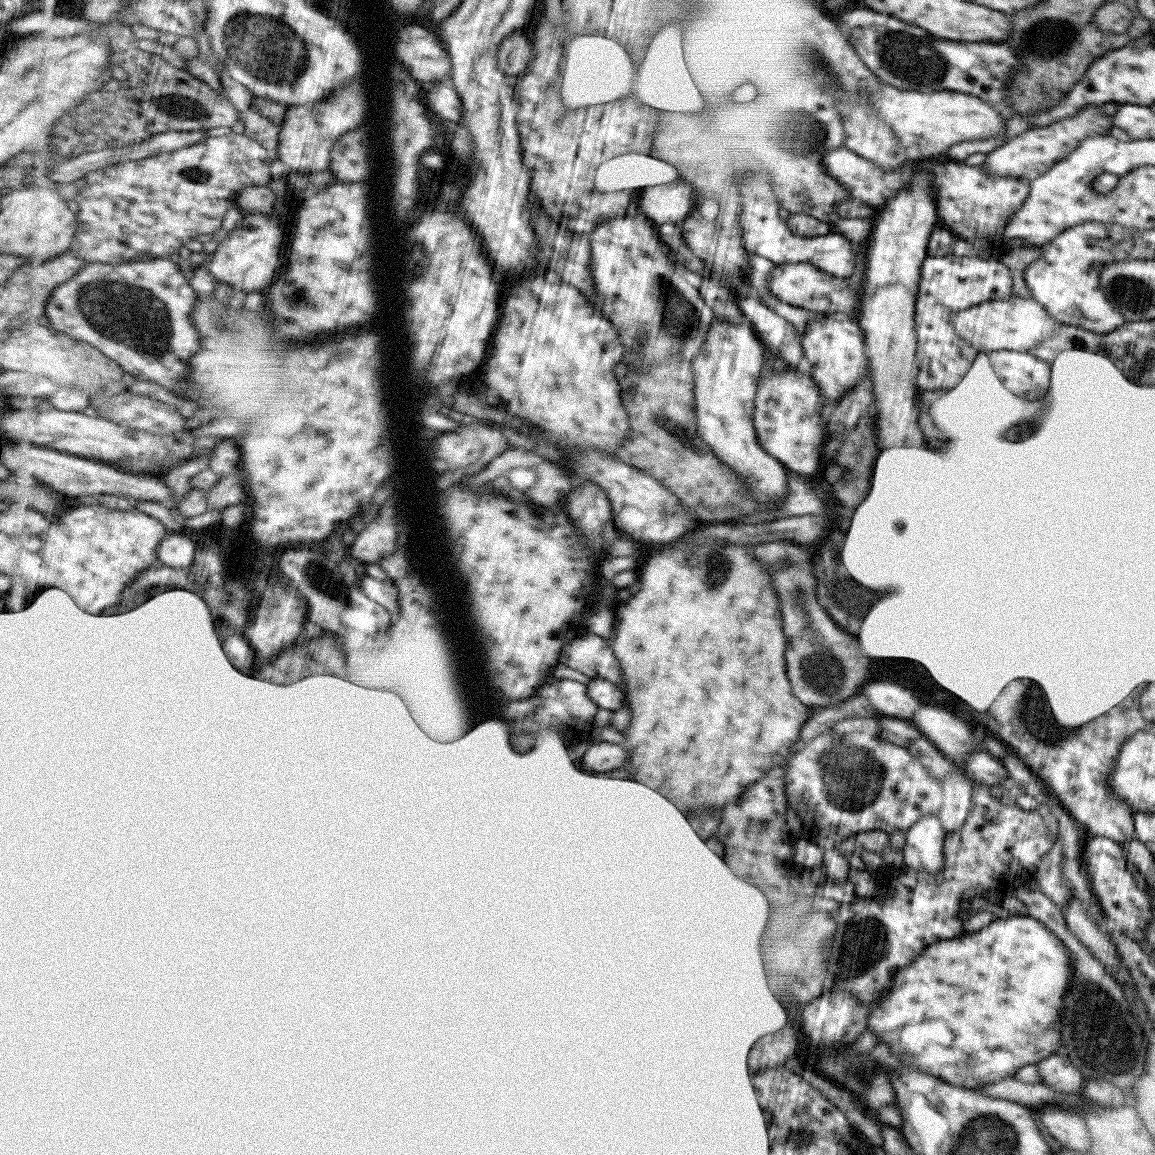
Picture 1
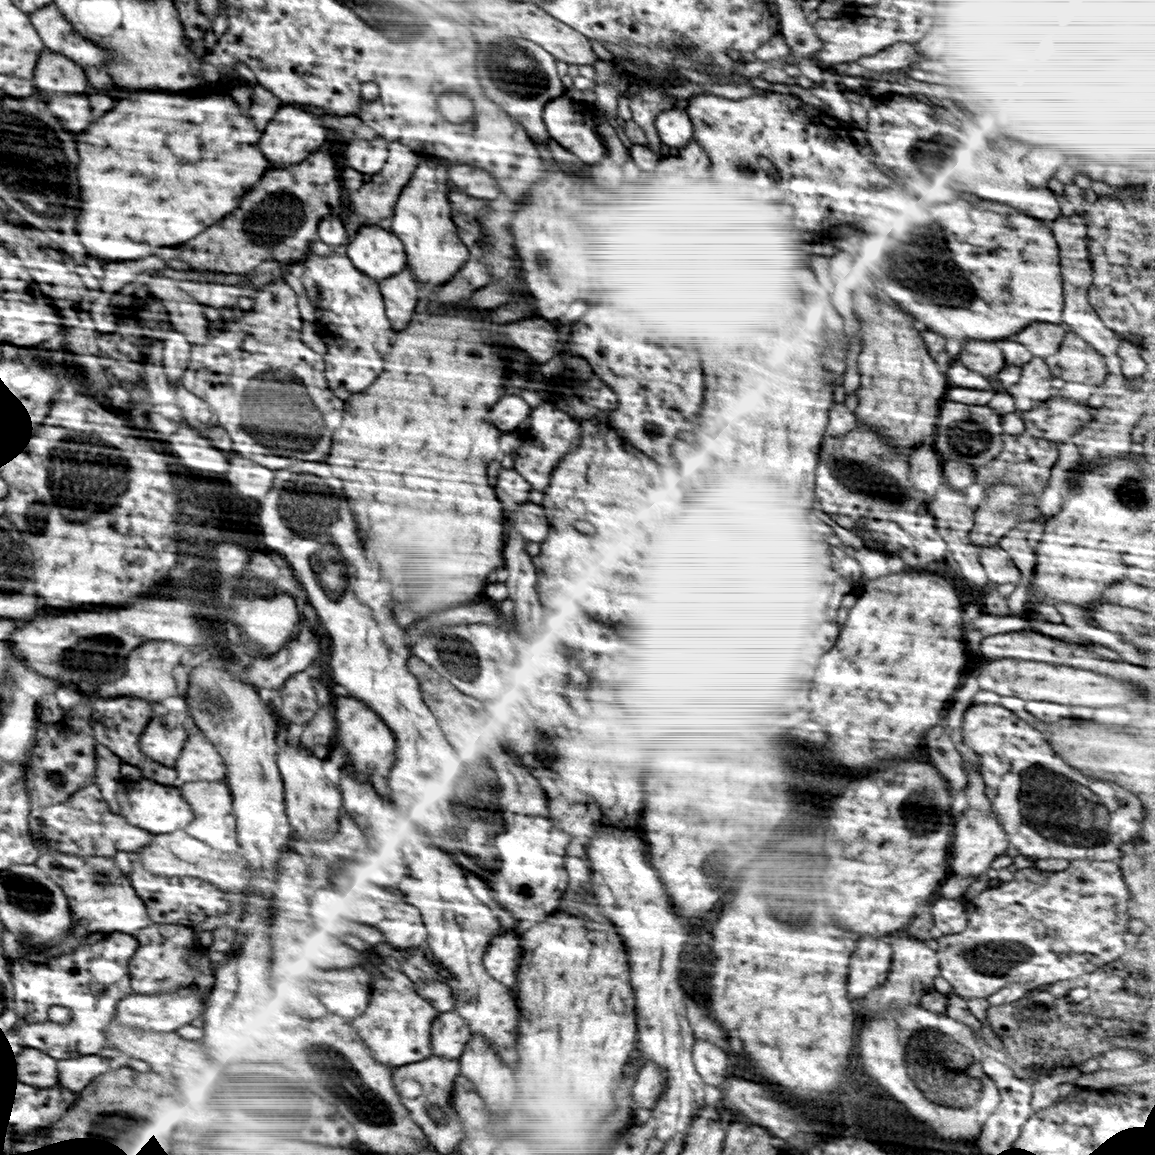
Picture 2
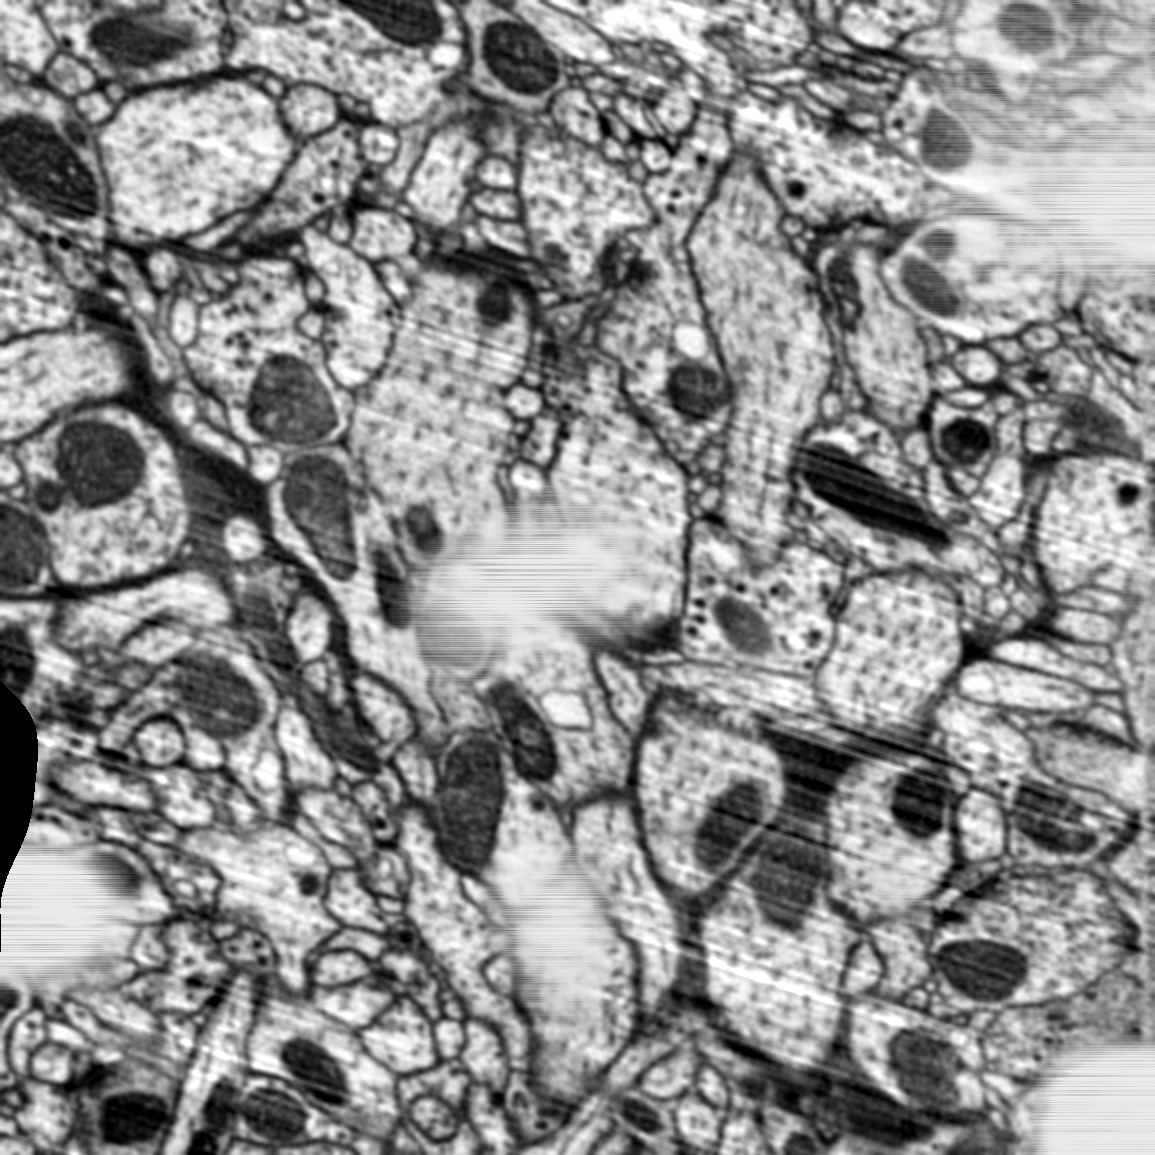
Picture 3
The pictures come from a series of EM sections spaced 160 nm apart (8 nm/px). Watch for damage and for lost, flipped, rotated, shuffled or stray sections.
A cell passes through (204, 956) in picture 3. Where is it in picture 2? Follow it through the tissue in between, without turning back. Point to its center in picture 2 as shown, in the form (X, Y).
(152, 1012)

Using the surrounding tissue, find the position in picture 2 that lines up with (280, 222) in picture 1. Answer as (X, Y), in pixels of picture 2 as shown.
(931, 905)

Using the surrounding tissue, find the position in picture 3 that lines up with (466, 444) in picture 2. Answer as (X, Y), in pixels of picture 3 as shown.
(474, 435)

